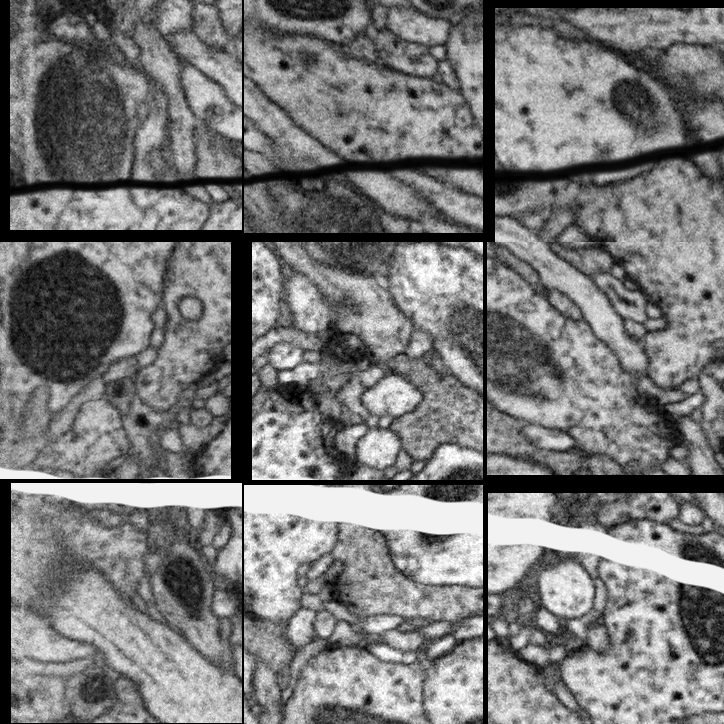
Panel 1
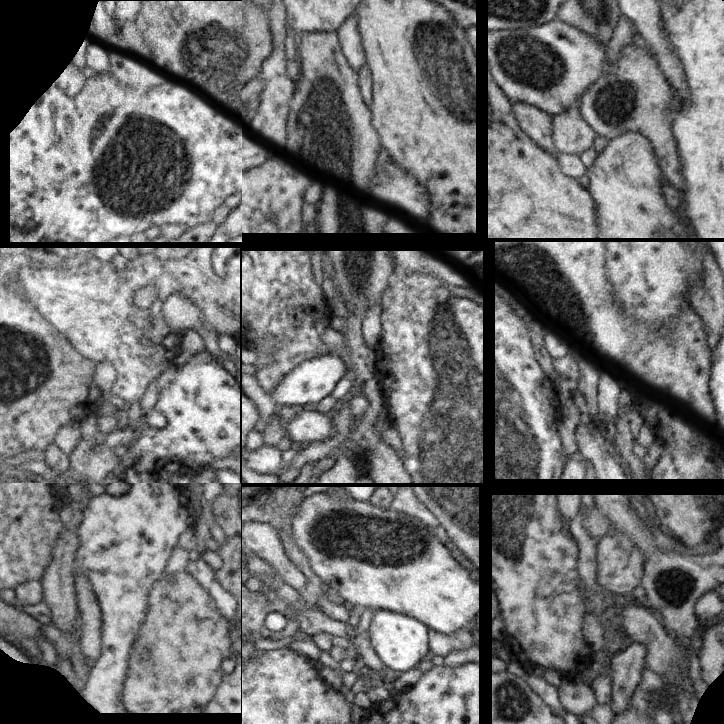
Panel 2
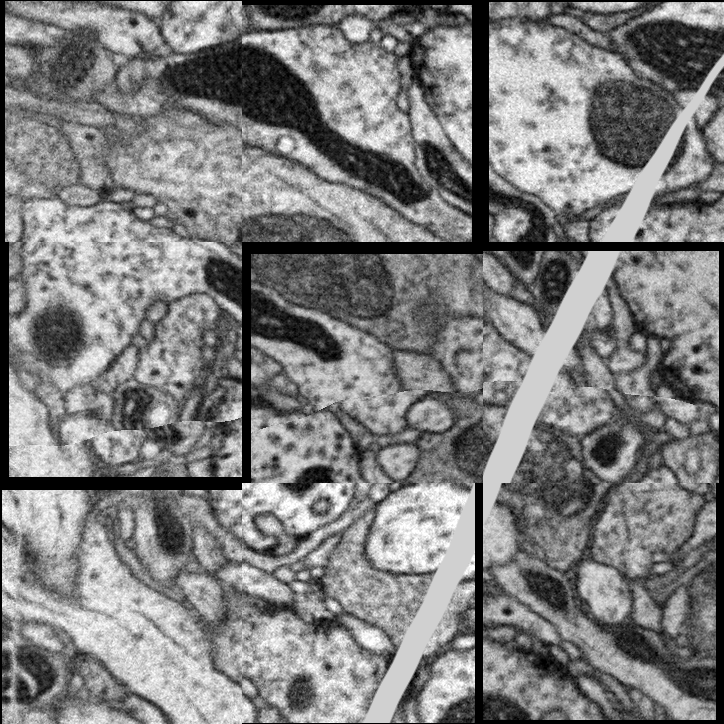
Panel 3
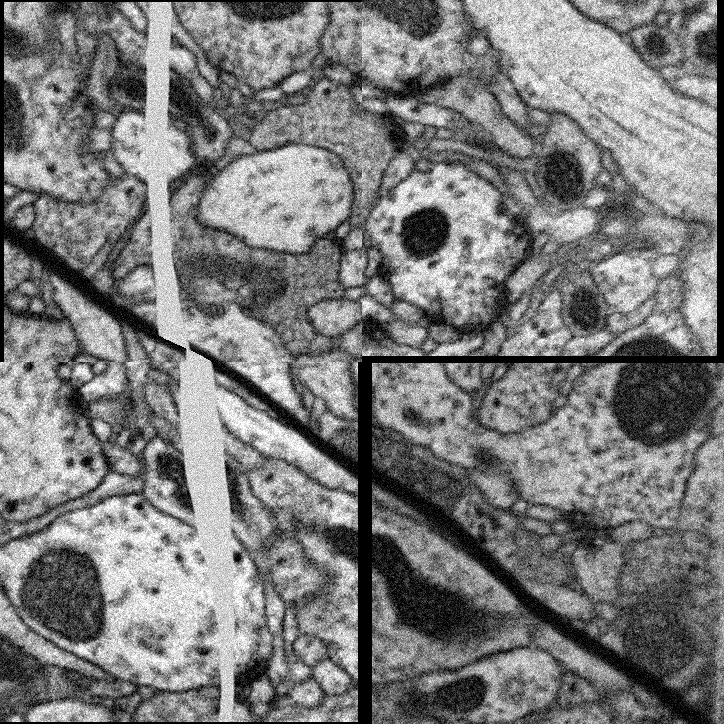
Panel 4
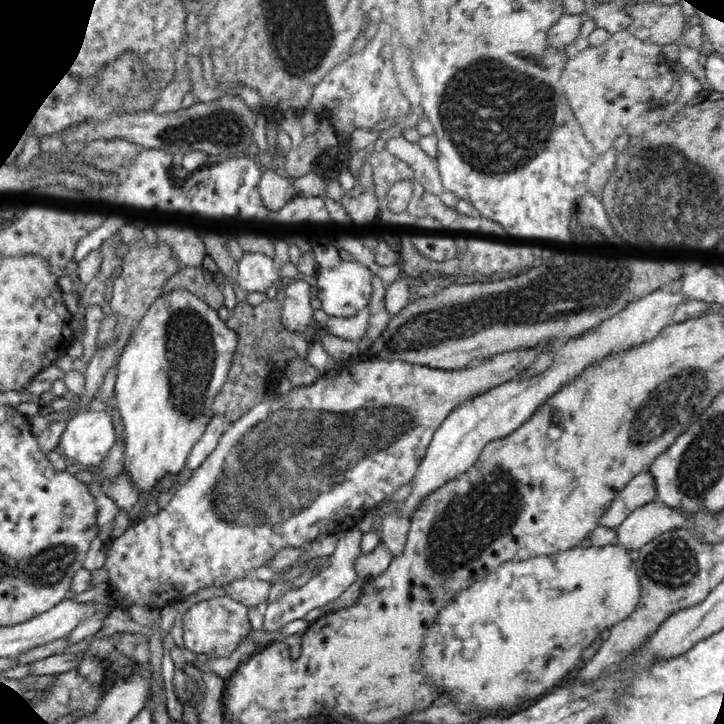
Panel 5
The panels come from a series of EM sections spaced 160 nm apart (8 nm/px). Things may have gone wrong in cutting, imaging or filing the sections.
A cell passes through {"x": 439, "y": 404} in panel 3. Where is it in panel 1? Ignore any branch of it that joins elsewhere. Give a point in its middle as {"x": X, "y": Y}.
{"x": 396, "y": 395}

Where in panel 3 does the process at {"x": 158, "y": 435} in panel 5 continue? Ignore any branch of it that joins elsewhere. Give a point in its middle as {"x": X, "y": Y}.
{"x": 427, "y": 528}

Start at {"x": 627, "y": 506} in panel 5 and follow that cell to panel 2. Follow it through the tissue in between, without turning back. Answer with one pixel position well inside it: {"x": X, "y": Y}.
{"x": 537, "y": 125}

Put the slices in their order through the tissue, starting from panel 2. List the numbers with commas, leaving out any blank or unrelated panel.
2, 5, 1, 4, 3

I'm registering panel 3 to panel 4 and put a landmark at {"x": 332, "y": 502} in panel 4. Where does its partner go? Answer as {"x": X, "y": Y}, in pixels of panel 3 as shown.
{"x": 370, "y": 200}

